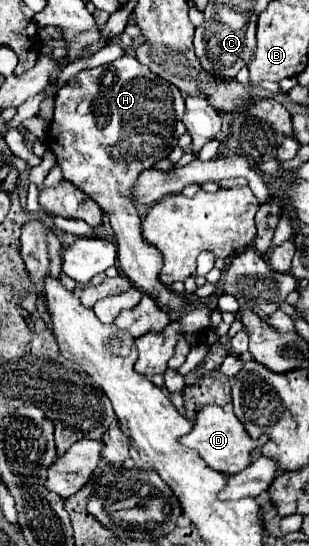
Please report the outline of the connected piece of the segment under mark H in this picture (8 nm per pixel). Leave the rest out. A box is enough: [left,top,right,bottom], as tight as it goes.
[48,55,188,311]

